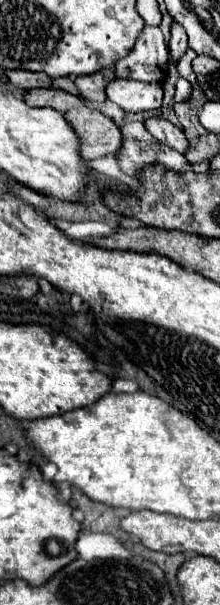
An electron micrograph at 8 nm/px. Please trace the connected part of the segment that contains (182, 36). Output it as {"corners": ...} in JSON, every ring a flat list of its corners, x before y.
{"corners":[[172,24,172,38,168,42,168,54,170,54,170,62,176,64,180,60,180,56,186,52,188,42,186,42,186,32,180,24]]}

